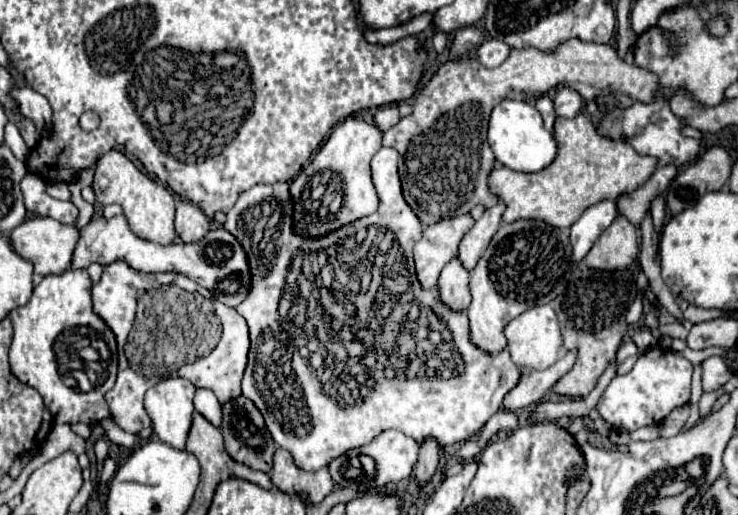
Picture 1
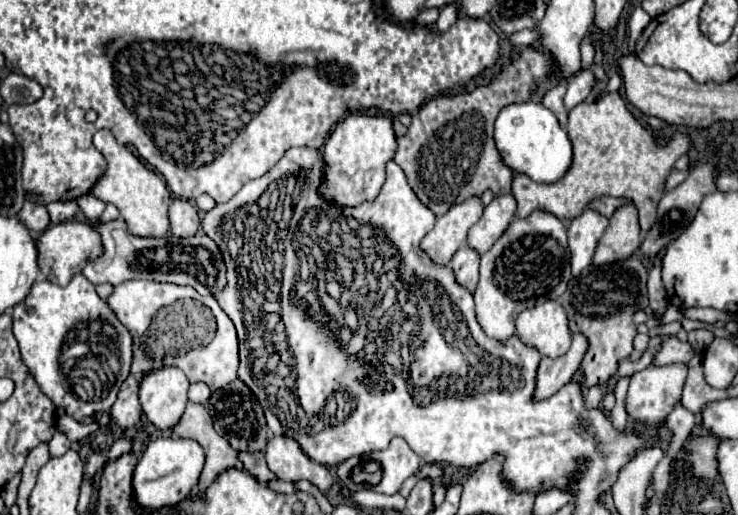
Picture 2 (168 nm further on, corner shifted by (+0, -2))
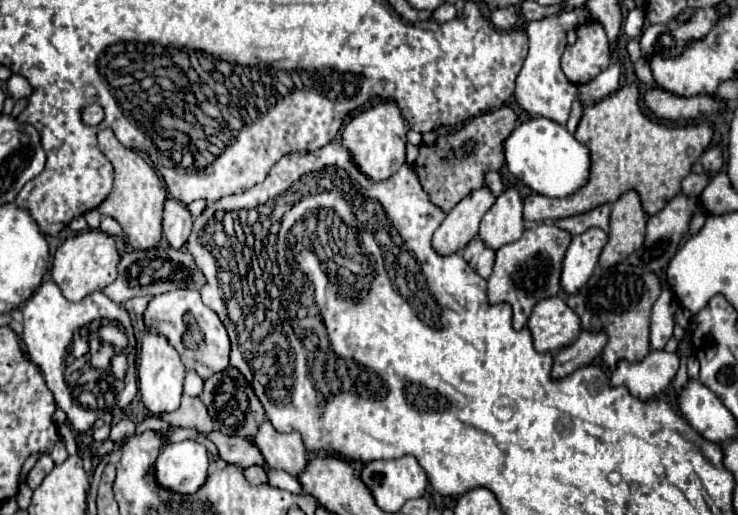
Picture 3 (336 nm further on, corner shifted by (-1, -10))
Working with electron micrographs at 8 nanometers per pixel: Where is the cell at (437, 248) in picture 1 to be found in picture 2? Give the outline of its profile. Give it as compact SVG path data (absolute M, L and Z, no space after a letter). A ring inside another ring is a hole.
M479 197L467 199L461 205L449 209L423 237L421 249L431 257L433 263L449 265L455 251L465 243L469 227L481 219L481 213L483 205Z

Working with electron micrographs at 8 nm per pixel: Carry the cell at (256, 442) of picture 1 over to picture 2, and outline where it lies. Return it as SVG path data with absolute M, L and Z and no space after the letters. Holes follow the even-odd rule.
M235 379L235 383L229 383L227 387L223 387L223 391L215 391L211 395L211 401L209 401L209 413L213 417L215 431L221 437L227 435L229 445L235 451L247 451L247 453L265 451L269 431L267 431L267 423L265 423L265 417L263 417L263 409L259 405L259 401L255 399L255 395L251 393L251 389L245 387L243 381Z

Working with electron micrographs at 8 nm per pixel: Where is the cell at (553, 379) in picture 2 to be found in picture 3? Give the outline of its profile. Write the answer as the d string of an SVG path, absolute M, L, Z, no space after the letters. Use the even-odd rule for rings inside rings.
M582 331L580 337L560 349L558 353L554 353L554 369L552 369L552 377L560 379L564 375L570 375L572 371L576 371L578 367L584 367L588 363L592 363L596 357L600 357L604 345L606 345L606 333L590 333L590 331Z

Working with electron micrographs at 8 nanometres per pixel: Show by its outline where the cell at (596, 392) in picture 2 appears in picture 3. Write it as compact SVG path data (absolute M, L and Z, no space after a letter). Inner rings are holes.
M650 351L642 361L620 361L610 381L612 387L624 385L632 397L650 399L664 391L678 371L678 355L666 351Z

